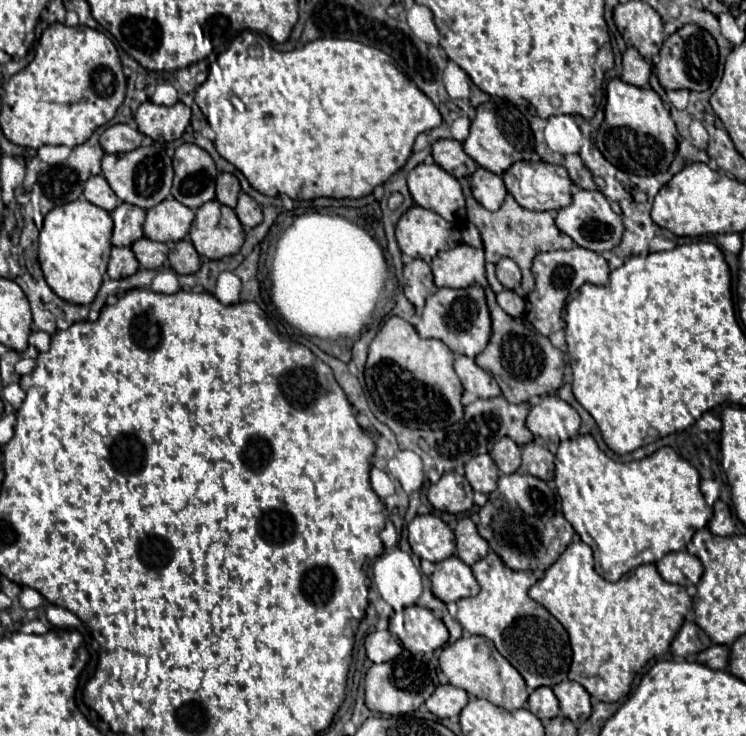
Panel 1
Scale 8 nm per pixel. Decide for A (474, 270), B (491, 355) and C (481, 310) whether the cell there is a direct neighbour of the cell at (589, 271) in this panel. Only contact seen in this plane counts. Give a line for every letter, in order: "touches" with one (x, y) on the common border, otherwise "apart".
A: apart
B: touches (539, 333)
C: apart

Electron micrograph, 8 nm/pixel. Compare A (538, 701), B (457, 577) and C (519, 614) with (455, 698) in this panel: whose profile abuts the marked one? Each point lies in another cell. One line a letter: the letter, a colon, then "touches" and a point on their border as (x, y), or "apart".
A: apart
B: apart
C: apart

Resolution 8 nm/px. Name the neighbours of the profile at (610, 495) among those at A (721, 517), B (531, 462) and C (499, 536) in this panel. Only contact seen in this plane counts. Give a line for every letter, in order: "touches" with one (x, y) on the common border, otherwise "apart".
A: touches (711, 516)
B: touches (554, 468)
C: touches (562, 511)

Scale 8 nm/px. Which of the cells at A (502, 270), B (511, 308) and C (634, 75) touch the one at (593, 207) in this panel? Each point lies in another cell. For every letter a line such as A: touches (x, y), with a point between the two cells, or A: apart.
A: apart
B: apart
C: apart

